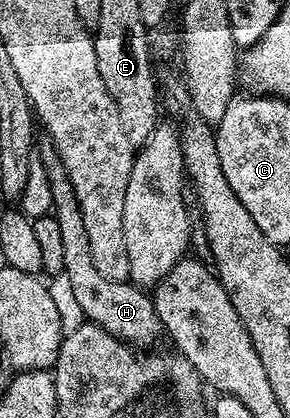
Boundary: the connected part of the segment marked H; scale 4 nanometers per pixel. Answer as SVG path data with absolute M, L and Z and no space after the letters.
M45 142L41 148L39 145L38 164L50 186L51 211L56 217L58 231L62 237L64 272L70 278L75 300L82 308L85 321L97 324L125 344L144 346L140 344L154 343L159 336L162 336L162 329L151 295L131 282L106 278L98 270L94 254L90 250L90 234L86 234L86 222L82 219L82 210L78 206L74 186L68 181L66 166L58 150L51 143Z

